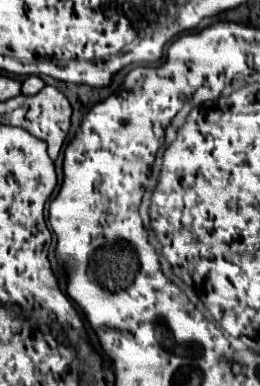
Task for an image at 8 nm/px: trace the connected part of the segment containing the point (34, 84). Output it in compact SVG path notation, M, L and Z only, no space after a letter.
M28 76L28 78L22 82L22 94L24 94L24 96L36 94L36 92L40 92L40 88L44 88L44 82L42 82L38 76Z

